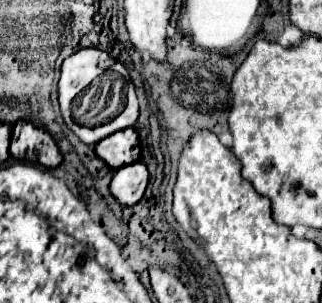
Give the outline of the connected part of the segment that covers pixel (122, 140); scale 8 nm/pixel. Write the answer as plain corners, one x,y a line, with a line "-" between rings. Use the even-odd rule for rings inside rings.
133,127
117,131
107,139
101,139
95,147
95,153
111,167
121,169
141,159
141,141

